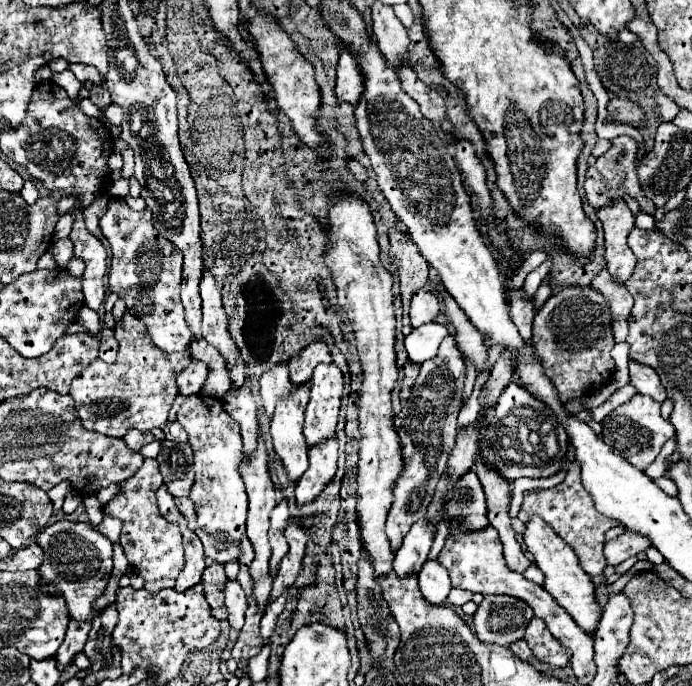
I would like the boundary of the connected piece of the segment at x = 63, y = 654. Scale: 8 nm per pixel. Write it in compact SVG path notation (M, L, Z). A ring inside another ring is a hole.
M70 618L66 640L62 642L62 646L58 648L58 654L56 654L56 662L58 662L60 670L66 670L72 664L74 654L84 650L90 630L92 630L92 622L82 622L82 620Z

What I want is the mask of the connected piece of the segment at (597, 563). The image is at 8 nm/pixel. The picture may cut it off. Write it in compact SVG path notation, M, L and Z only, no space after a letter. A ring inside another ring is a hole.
M572 462L572 466L568 468L568 476L564 478L562 484L558 484L550 490L530 490L530 492L526 492L518 518L522 522L528 522L532 516L540 516L546 524L550 524L554 528L554 532L576 552L576 556L580 558L580 564L586 570L586 574L590 574L590 576L600 576L602 574L602 570L606 568L606 558L602 554L604 532L614 528L618 522L602 516L594 508L594 502L592 502L590 494L586 494L584 486L580 482L580 470L578 470L576 462Z

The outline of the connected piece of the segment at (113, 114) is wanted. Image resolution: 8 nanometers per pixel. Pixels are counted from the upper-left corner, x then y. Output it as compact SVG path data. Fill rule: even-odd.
M114 103L110 104L110 106L105 109L104 115L110 123L118 126L121 125L123 119L123 112L118 105Z

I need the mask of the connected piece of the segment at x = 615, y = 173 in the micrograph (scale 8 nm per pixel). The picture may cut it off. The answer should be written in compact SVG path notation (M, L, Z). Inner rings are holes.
M618 136L612 140L612 148L602 154L594 166L588 168L586 172L586 182L584 182L584 190L586 190L586 198L590 202L592 208L600 210L604 206L610 206L612 202L616 202L618 198L634 198L640 204L640 210L646 214L654 214L654 204L640 192L638 186L638 178L636 178L636 156L638 156L638 142L630 136Z

